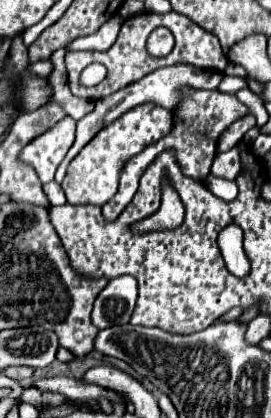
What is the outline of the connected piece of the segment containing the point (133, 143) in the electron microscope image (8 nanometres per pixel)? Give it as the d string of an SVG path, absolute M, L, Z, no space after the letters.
M139 105L133 107L131 111L125 111L119 119L103 127L103 131L99 131L99 135L95 135L91 143L87 143L87 147L83 147L83 151L69 163L67 175L61 183L67 201L71 205L91 203L103 207L109 199L113 199L125 163L133 155L143 151L149 143L155 143L157 139L167 135L169 129L171 129L171 111L163 107L153 109L153 105Z

